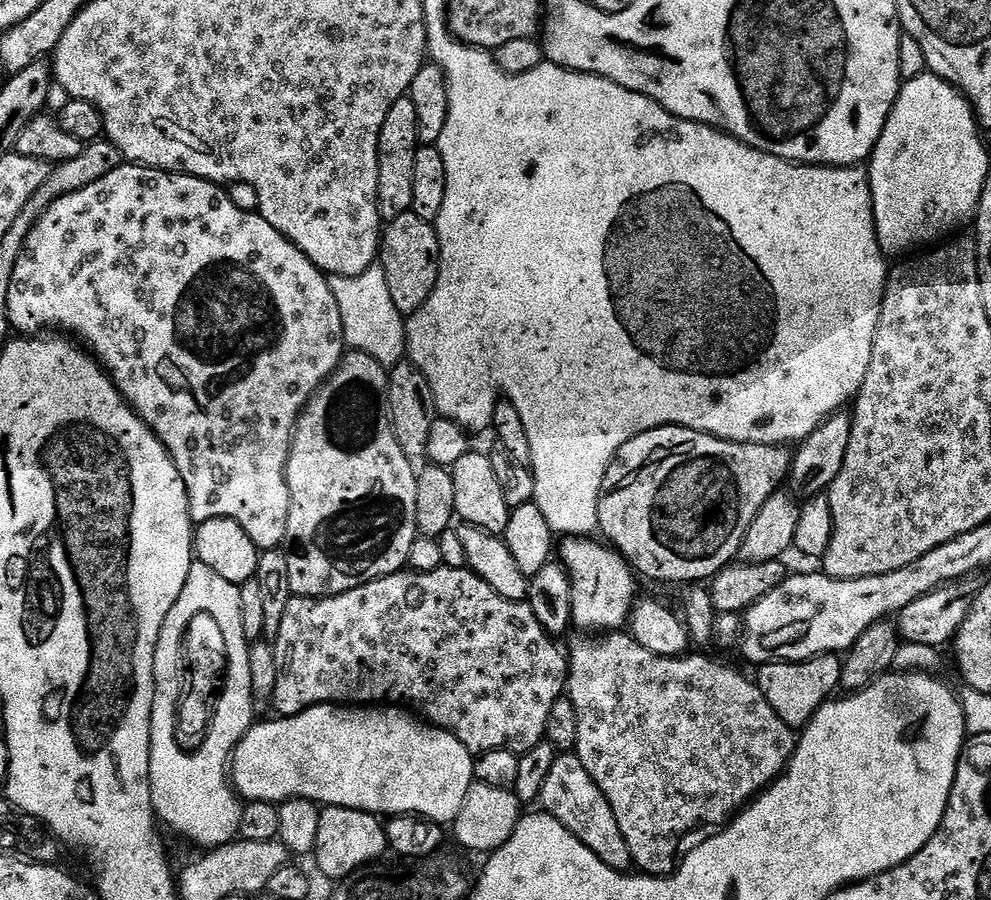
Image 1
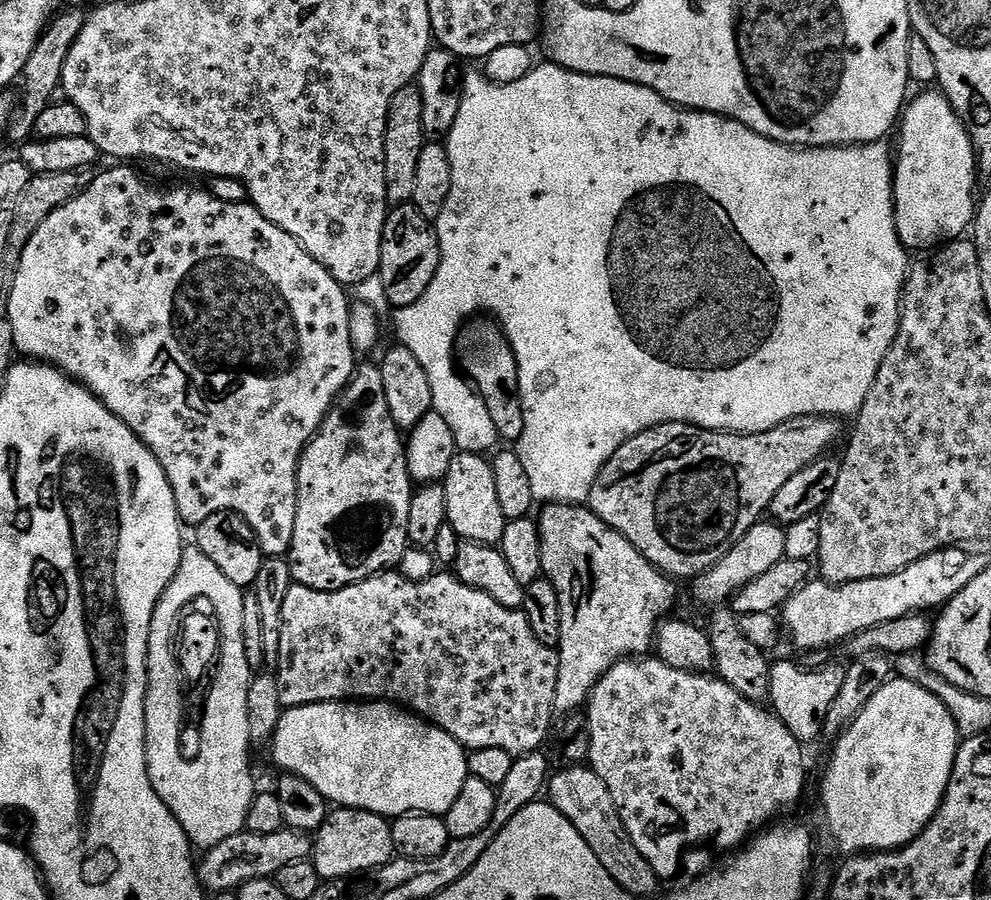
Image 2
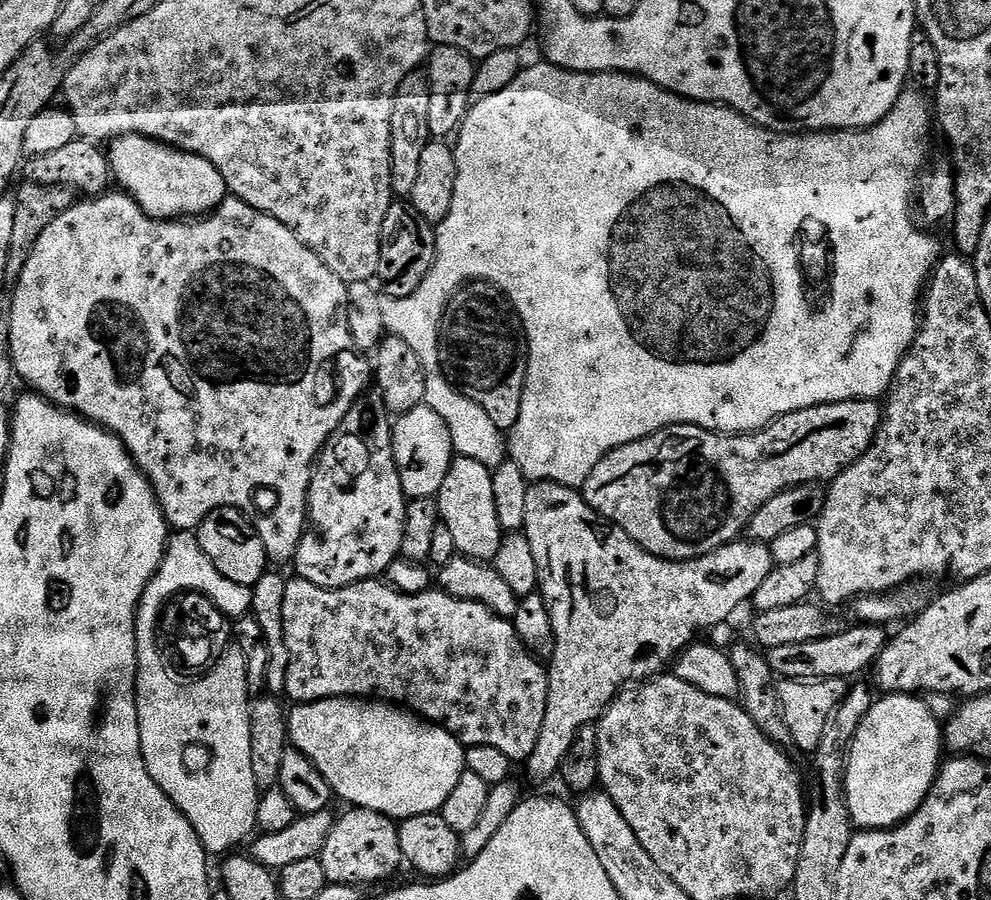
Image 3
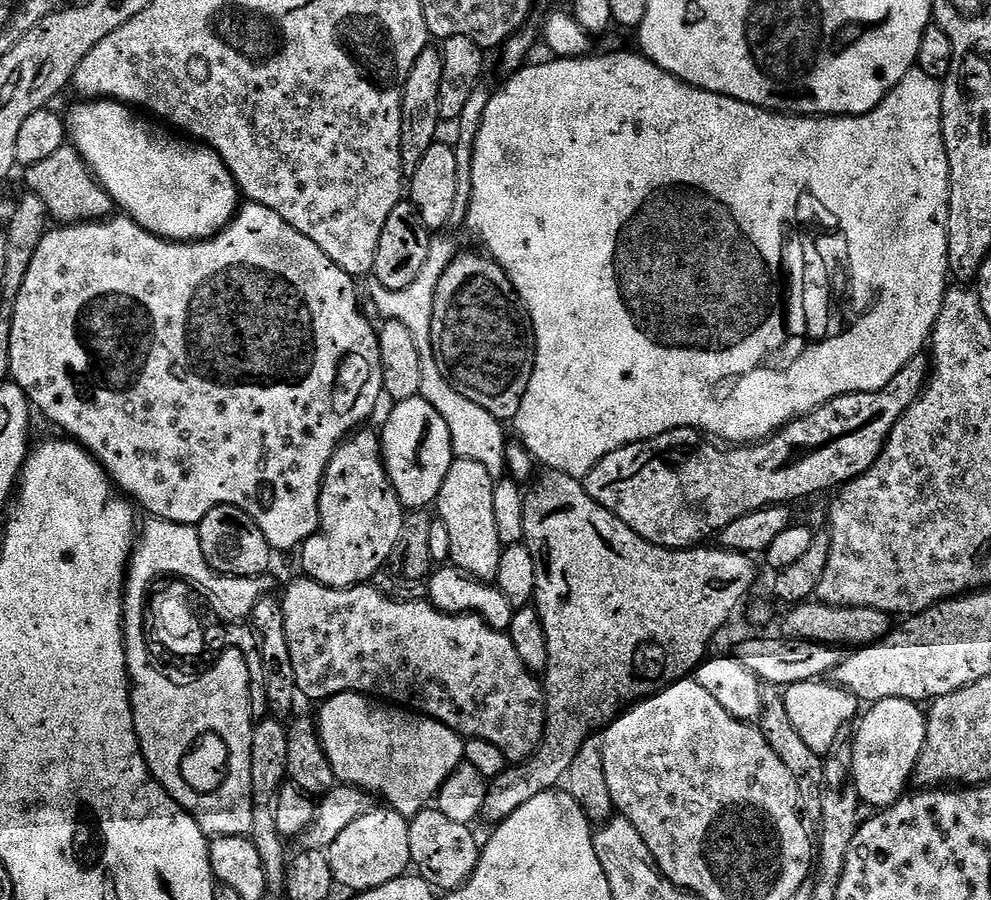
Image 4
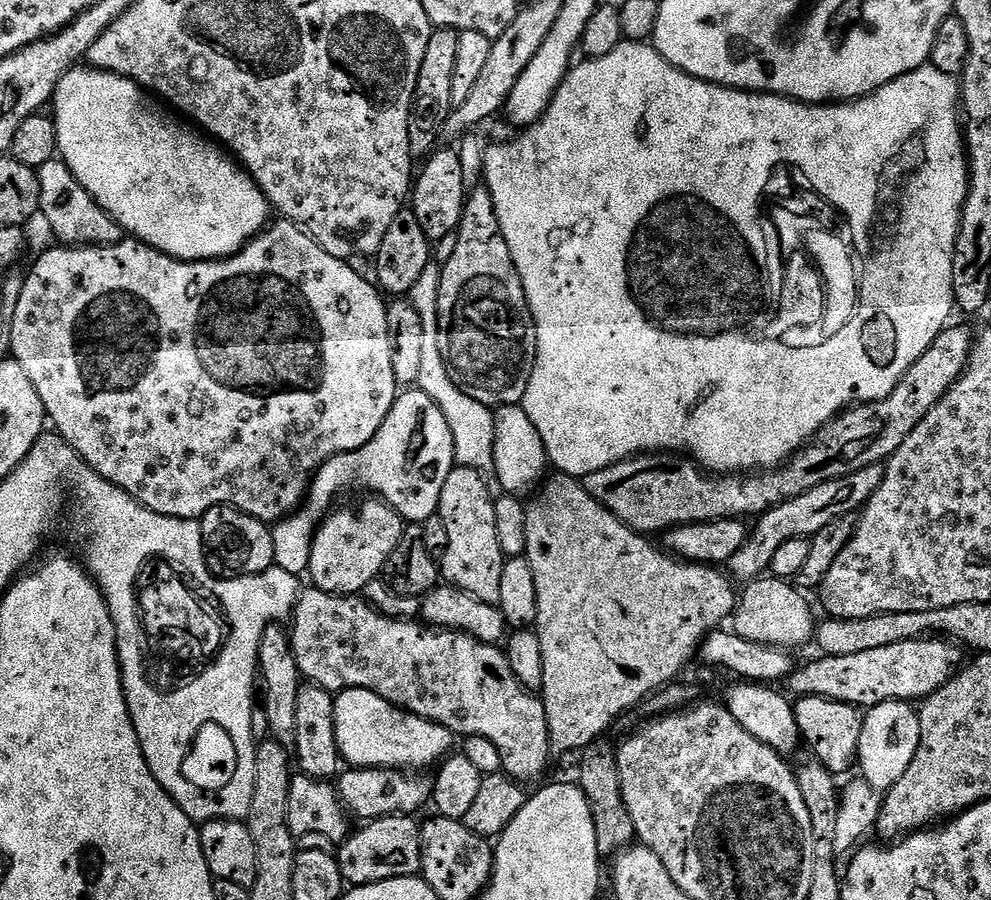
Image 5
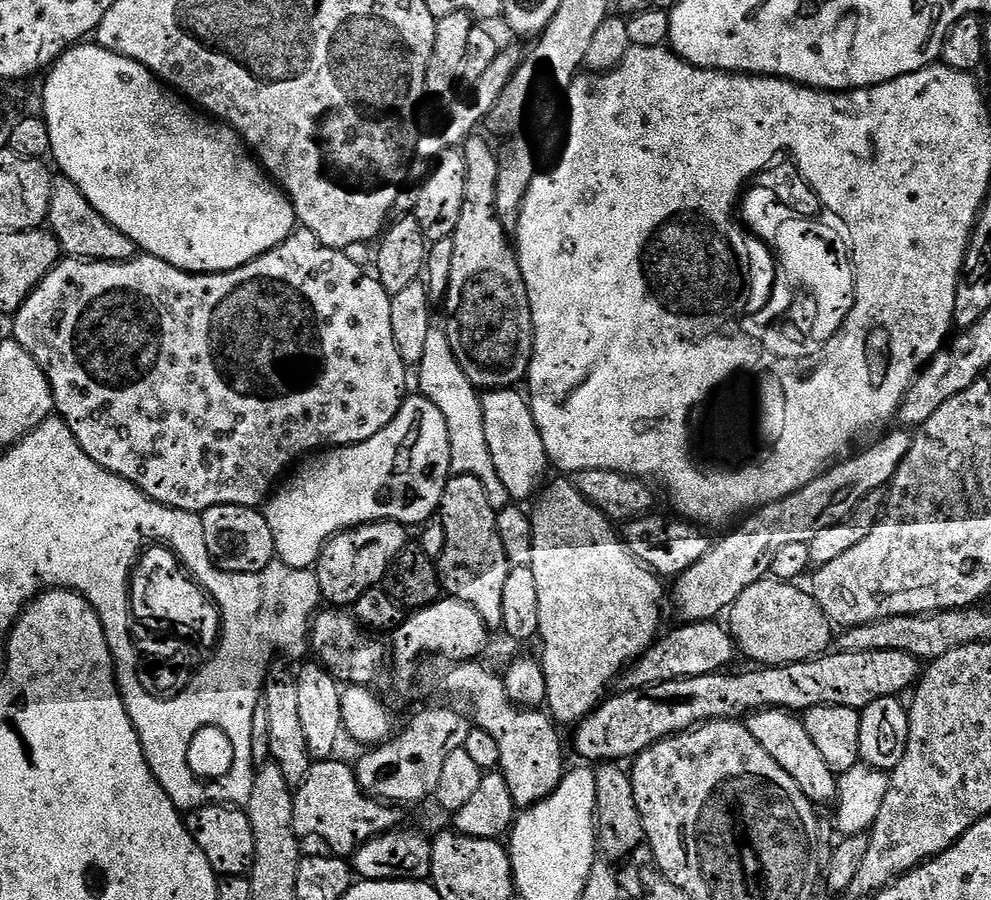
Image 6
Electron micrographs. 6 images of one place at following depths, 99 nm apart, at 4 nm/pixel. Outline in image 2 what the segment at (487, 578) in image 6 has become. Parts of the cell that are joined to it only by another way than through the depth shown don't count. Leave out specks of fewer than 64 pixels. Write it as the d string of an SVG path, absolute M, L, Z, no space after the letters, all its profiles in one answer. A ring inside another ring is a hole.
M457 451L450 462L448 475L442 483L446 490L448 525L460 536L475 544L499 545L506 523L502 505L498 503L498 490L494 490L494 470L483 455Z

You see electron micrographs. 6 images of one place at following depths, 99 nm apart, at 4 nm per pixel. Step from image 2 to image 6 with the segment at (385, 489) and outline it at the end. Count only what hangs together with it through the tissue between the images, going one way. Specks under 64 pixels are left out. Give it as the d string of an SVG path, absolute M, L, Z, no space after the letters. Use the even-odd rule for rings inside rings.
M379 520L373 524L360 524L356 528L349 528L348 531L339 532L339 534L332 537L320 551L320 556L314 565L321 597L332 606L348 606L344 604L359 605L360 599L371 588L383 585L386 570L390 570L394 558L398 558L398 554L402 554L402 550L409 547L408 532L409 529L398 522Z

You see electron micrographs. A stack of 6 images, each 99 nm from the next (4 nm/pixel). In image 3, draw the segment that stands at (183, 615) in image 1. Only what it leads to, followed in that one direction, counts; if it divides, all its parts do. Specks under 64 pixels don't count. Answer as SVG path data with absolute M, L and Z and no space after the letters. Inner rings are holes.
M177 531L169 539L168 547L164 549L162 562L158 566L154 578L150 578L136 611L136 705L138 706L138 734L146 770L150 774L150 778L154 778L154 782L166 794L166 798L170 798L170 802L174 802L174 806L178 806L178 810L182 810L182 814L188 819L190 826L194 826L194 834L198 834L204 851L209 854L215 854L215 852L228 854L239 849L236 847L244 839L247 841L257 831L256 807L261 793L254 782L254 766L250 766L250 718L248 717L250 672L242 653L231 654L228 667L220 669L218 675L220 700L207 700L207 696L210 694L209 685L182 690L170 682L168 672L164 672L160 658L156 656L152 627L155 625L159 604L178 588L202 591L230 618L249 615L252 607L252 589L238 586L234 582L230 582L230 578L222 578L222 574L218 574L218 570L214 570L214 562L210 562L210 558L206 558L195 531ZM191 744L201 744L202 747L208 748L209 754L212 755L208 768L202 769L201 772L191 772L184 765L184 755L187 754Z

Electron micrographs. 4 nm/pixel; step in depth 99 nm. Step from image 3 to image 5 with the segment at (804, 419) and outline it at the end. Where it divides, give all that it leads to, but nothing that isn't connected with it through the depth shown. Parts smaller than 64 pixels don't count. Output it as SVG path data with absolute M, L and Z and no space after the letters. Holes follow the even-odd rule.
M955 324L945 328L938 334L938 338L934 338L934 342L930 342L926 354L922 354L918 362L907 368L898 386L886 398L845 408L837 416L827 420L800 451L771 470L756 470L751 474L709 474L687 455L653 452L633 456L631 460L611 464L583 477L584 489L590 494L590 498L597 500L635 532L663 534L680 524L697 524L722 518L756 518L761 512L768 512L790 498L798 498L798 494L806 494L806 490L814 490L814 486L822 486L822 482L854 474L871 464L884 464L888 457L898 450L898 446L906 442L910 430L914 430L914 426L918 426L918 422L922 422L922 418L926 418L926 414L934 410L936 403L956 385L958 378L963 374L970 358L974 332L964 324Z

